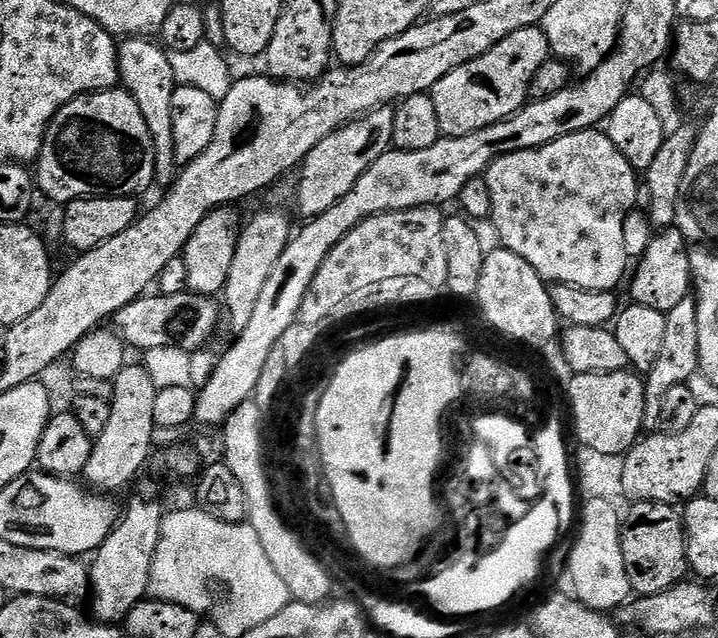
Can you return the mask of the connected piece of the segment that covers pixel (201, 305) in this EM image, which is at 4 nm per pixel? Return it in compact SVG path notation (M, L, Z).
M194 292L182 294L145 294L130 306L122 306L114 317L114 331L129 349L137 348L140 354L159 348L180 348L183 352L196 354L208 344L208 339L222 324L222 308L213 297L198 296Z

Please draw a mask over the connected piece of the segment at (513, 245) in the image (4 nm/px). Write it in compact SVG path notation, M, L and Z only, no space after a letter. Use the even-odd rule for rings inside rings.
M604 130L575 132L566 138L558 138L541 148L522 150L518 154L506 154L495 160L486 173L486 179L490 186L490 202L492 203L491 227L498 230L501 245L509 248L514 254L518 254L518 258L526 258L526 262L530 262L530 266L534 266L534 270L549 285L565 284L566 286L578 286L582 290L616 292L623 280L625 283L626 273L630 268L628 244L624 241L624 227L628 224L628 215L634 212L637 207L638 180L636 180L636 176L638 176L637 169L632 168L630 162L626 162L626 158L622 158L622 154L618 154L618 146L614 146L614 142L610 142L607 131Z

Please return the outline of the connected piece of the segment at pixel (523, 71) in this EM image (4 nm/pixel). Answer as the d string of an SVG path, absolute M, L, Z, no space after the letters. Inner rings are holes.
M537 26L514 30L510 38L502 38L502 42L486 50L486 54L450 70L450 74L439 80L430 93L441 133L444 136L465 136L513 116L529 99L538 66L549 58L548 39L543 27Z

